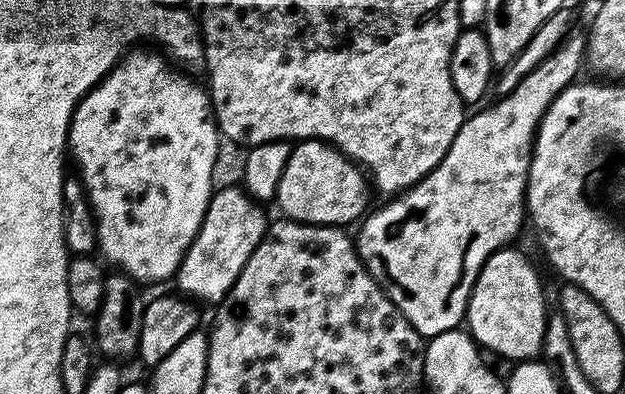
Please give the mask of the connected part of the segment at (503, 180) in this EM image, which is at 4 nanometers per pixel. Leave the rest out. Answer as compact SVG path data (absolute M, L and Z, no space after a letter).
M570 35L566 37L565 44L559 46L542 65L535 67L535 71L531 71L531 75L527 75L527 79L523 79L519 83L519 87L515 87L515 91L498 96L496 98L498 101L494 105L489 105L486 109L479 110L474 117L473 114L466 116L465 121L455 135L455 139L451 143L451 147L447 151L447 155L443 155L443 159L423 180L415 182L413 187L405 190L404 193L398 193L392 199L386 200L389 202L382 209L375 210L376 208L374 208L360 222L359 228L361 230L355 233L357 254L361 256L361 261L367 267L367 271L377 280L378 285L385 290L385 294L393 300L397 310L412 323L415 331L421 334L422 338L438 337L440 333L458 328L466 320L471 291L475 287L475 279L479 279L479 271L483 267L483 263L487 263L487 259L495 250L506 248L512 242L509 240L520 231L521 224L526 224L527 206L525 204L525 188L529 185L529 168L531 167L531 159L533 158L533 140L537 138L537 128L543 119L543 115L551 107L554 99L568 85L572 85L578 80L577 72L580 71L581 65L583 69L583 58L586 56L586 53L587 41L584 36L576 37L576 35Z

